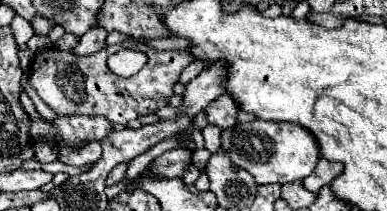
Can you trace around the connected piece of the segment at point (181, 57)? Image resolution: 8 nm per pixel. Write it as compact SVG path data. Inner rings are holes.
M126 39L118 45L104 47L102 51L90 57L78 57L72 51L60 51L52 47L34 55L30 67L30 85L56 115L100 115L112 123L128 125L140 115L148 115L158 111L160 107L166 107L170 97L174 95L174 85L180 81L180 73L192 61L194 59L188 51L156 51L146 43L134 39ZM120 49L144 51L150 59L136 75L124 79L114 75L106 65L108 55Z

